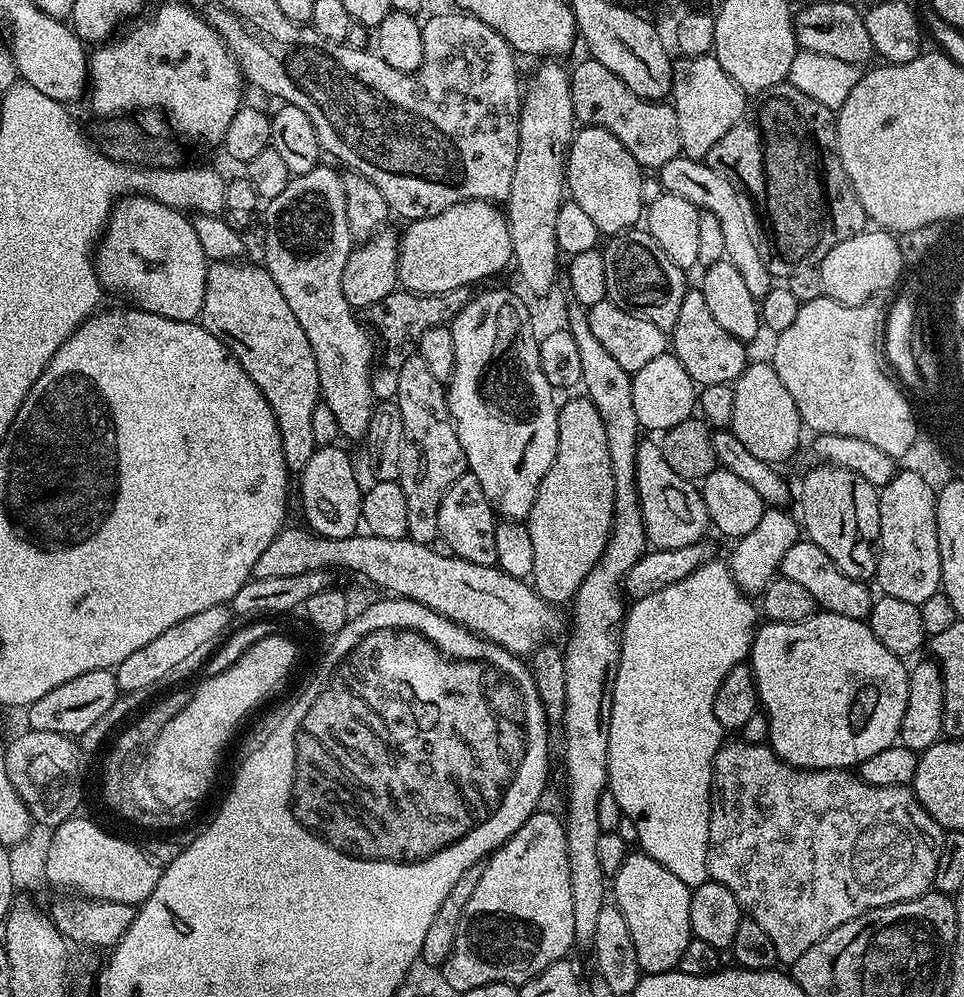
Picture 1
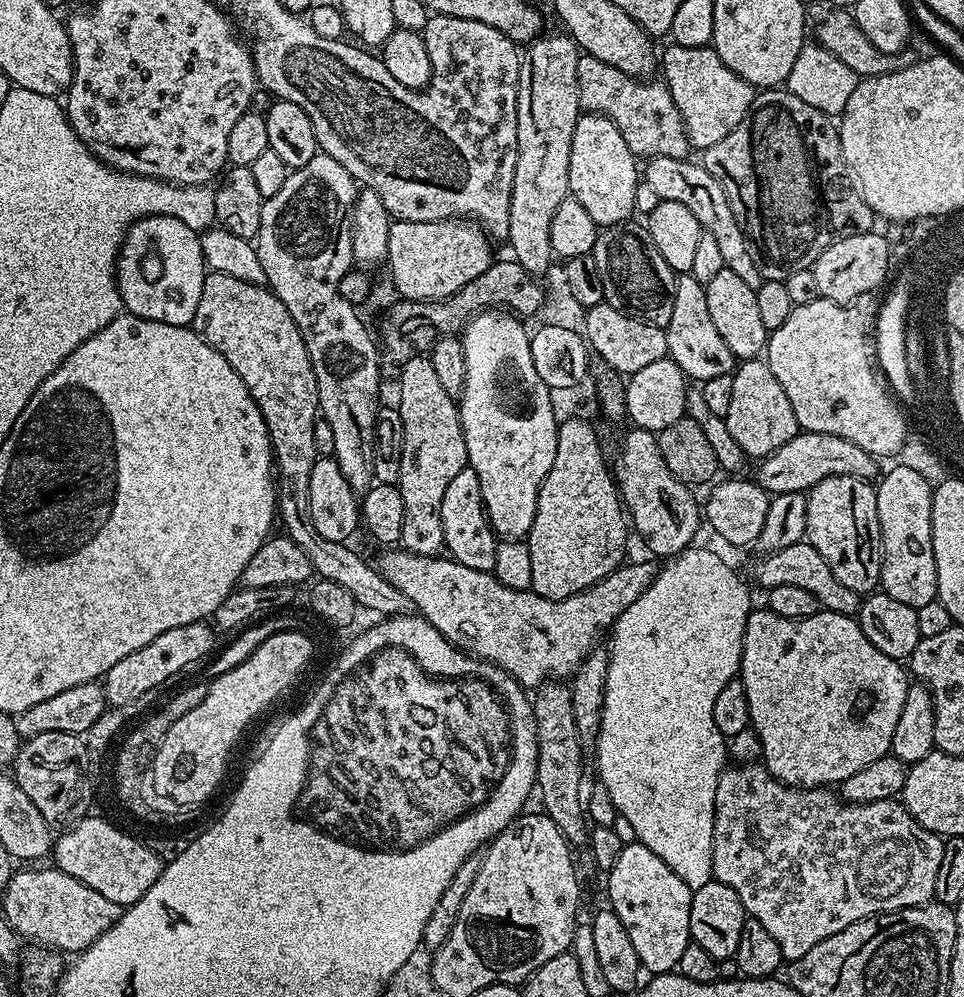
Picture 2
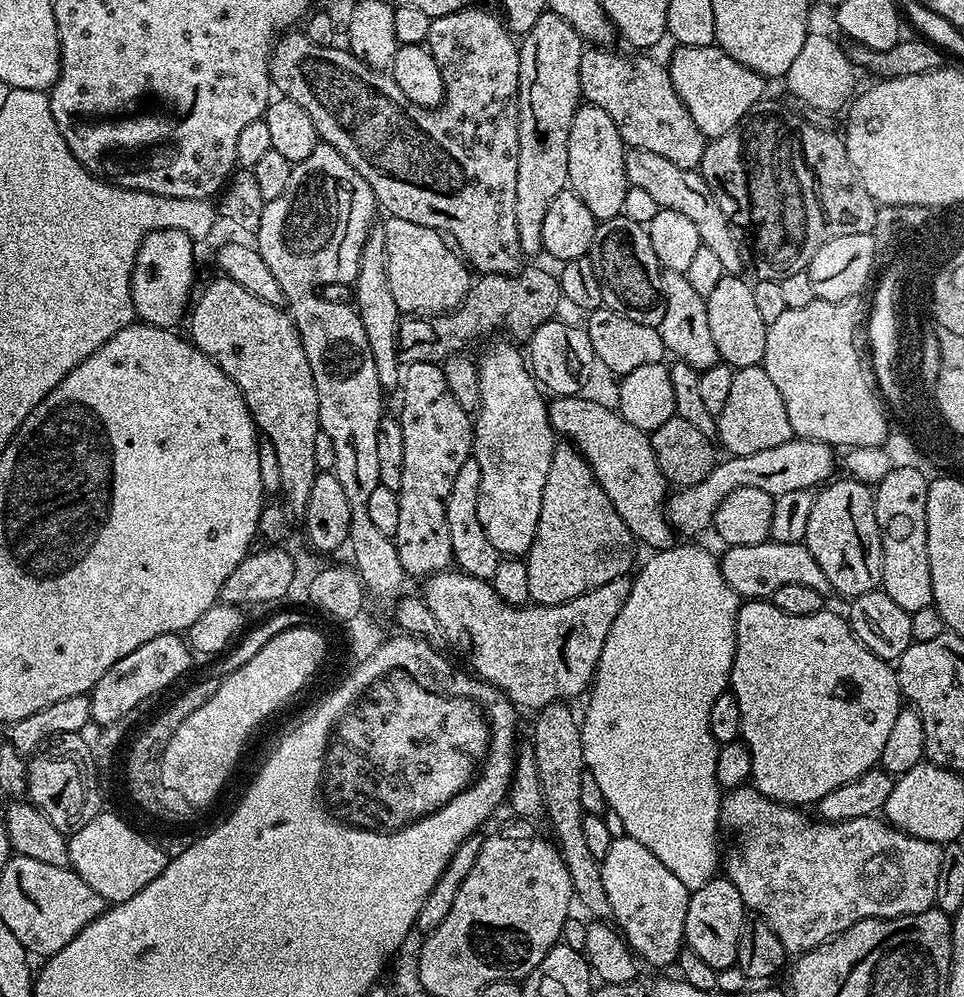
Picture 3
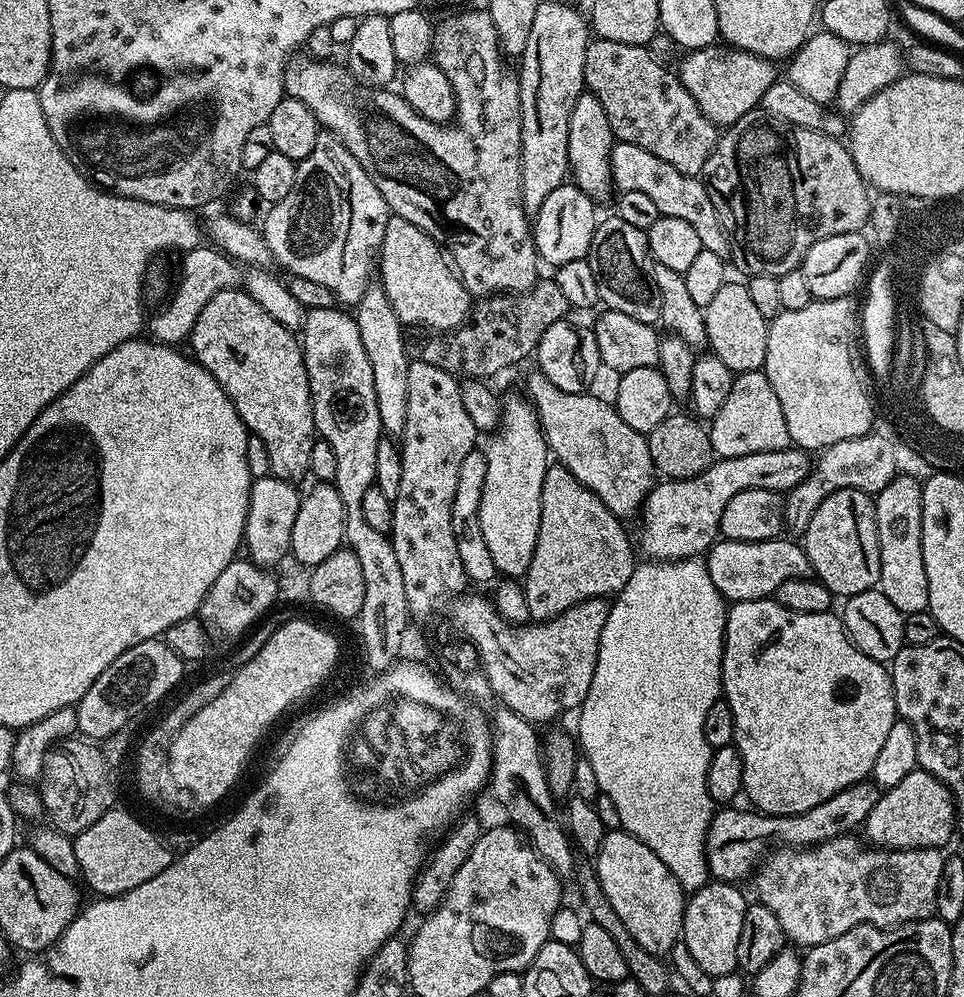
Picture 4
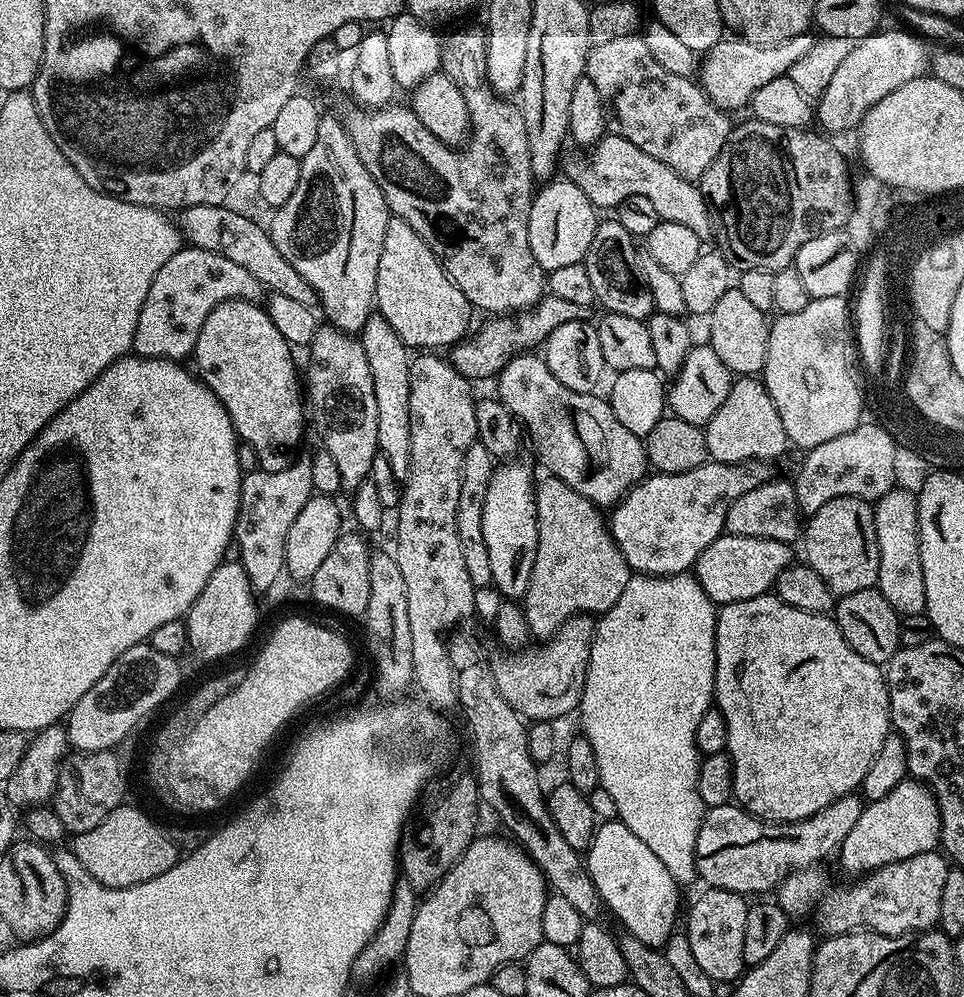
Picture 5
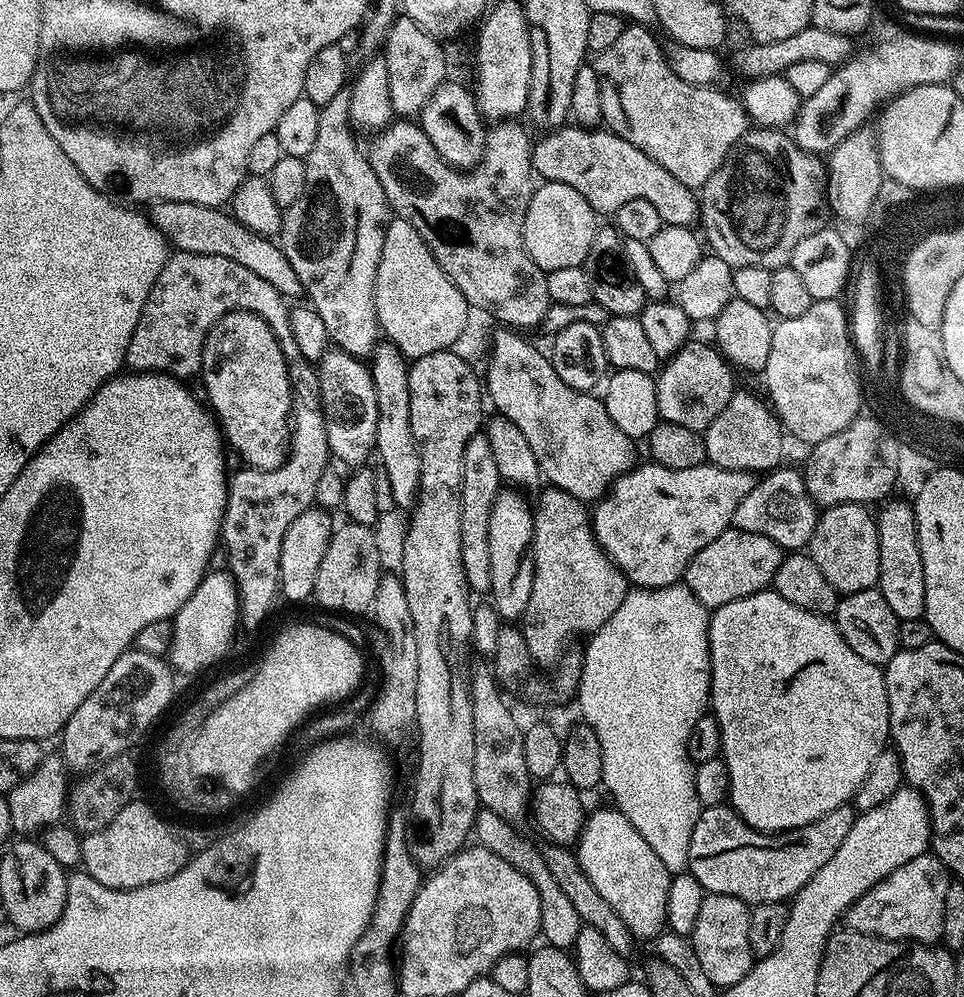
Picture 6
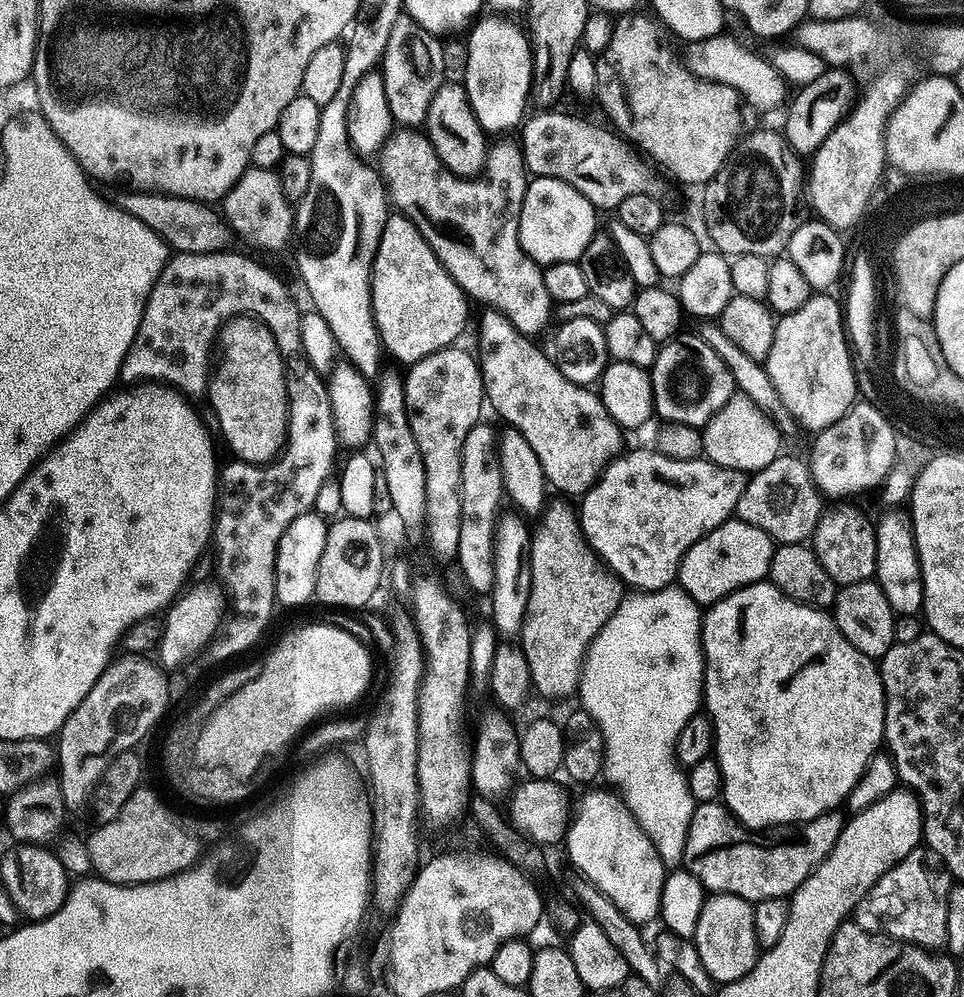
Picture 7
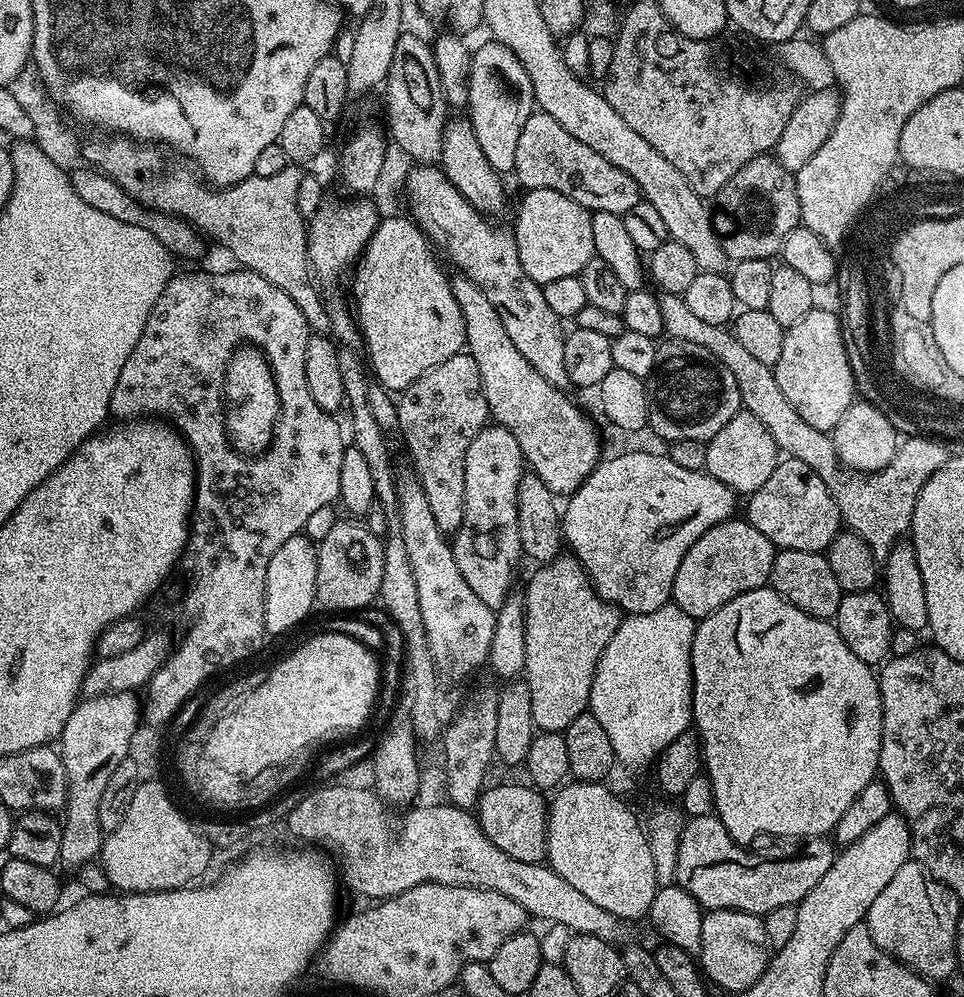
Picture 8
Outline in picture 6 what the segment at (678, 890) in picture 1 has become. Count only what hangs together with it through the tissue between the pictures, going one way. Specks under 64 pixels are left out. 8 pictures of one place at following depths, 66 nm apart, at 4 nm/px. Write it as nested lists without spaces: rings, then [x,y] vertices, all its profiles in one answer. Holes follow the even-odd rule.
[[[609,806],[609,808],[600,808],[596,813],[589,815],[584,822],[584,828],[580,832],[580,838],[574,848],[576,857],[580,860],[582,870],[594,882],[594,887],[610,906],[614,906],[614,914],[626,922],[626,926],[632,931],[633,937],[649,936],[655,938],[660,935],[665,927],[667,918],[667,892],[670,890],[673,877],[670,875],[668,867],[650,850],[650,842],[634,830],[630,818],[622,814],[619,808]]]

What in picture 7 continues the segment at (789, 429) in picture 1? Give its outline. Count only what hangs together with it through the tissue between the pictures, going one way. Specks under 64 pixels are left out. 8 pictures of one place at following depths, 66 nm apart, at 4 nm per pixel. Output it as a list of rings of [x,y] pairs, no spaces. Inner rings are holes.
[[[739,390],[732,395],[726,406],[703,428],[703,448],[705,459],[722,468],[734,472],[751,474],[760,472],[776,457],[781,455],[782,433],[776,424],[746,394]]]

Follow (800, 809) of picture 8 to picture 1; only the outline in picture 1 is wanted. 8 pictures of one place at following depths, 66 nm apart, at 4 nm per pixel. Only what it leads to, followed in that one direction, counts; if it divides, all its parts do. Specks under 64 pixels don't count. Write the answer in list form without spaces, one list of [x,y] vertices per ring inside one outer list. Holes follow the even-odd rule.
[[[820,610],[817,611],[816,615],[793,624],[761,623],[756,629],[756,637],[752,640],[750,667],[752,677],[756,680],[756,695],[759,707],[768,720],[767,743],[776,753],[776,757],[785,760],[787,764],[793,764],[796,768],[843,768],[852,770],[862,762],[866,762],[866,758],[878,754],[878,750],[886,750],[891,744],[897,743],[902,718],[906,714],[910,668],[901,657],[895,656],[890,650],[886,650],[886,646],[882,646],[882,642],[878,642],[878,638],[874,638],[874,630],[870,630],[870,626],[865,621],[842,618],[842,614]]]

